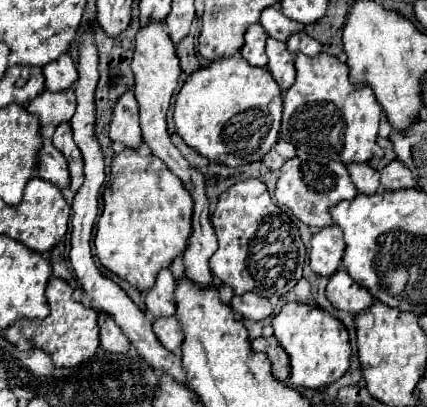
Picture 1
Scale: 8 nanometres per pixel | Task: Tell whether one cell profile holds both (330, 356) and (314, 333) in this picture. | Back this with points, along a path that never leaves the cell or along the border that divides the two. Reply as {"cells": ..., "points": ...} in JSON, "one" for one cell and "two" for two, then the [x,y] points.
{"cells":"one","points":[[331,355],[322,343]]}

